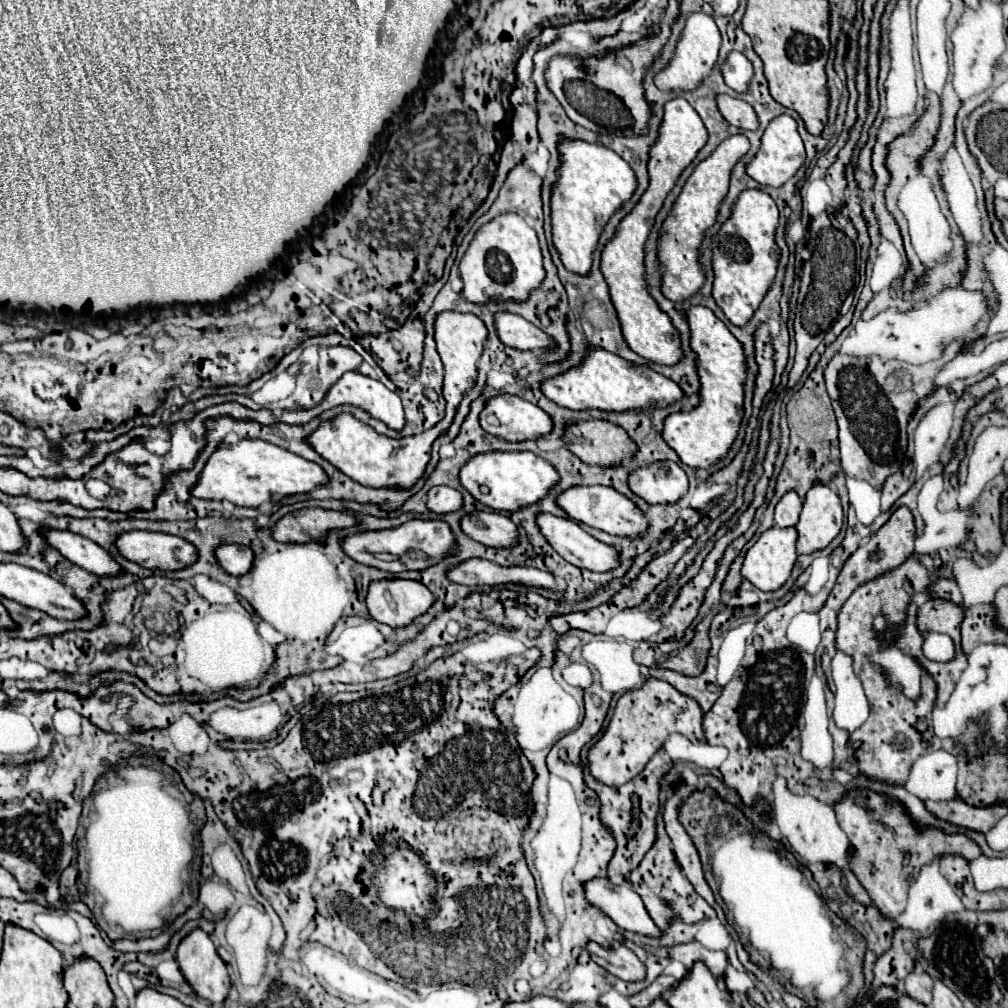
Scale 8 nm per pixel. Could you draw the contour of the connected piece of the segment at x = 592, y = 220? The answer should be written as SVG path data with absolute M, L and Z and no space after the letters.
M564 136L558 142L558 160L558 180L550 192L552 238L564 268L584 274L592 266L592 252L598 244L604 224L614 214L614 210L632 196L638 182L624 158L596 142L572 140Z

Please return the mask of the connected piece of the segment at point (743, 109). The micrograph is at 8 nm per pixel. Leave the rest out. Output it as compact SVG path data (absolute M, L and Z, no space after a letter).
M718 94L716 104L718 104L718 110L724 116L724 120L730 122L732 126L742 128L742 130L756 130L758 128L756 112L752 110L752 106L748 102L728 96L728 94Z

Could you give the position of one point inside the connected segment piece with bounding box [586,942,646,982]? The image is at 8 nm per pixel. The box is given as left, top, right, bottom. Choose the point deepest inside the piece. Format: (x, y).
(617, 959)

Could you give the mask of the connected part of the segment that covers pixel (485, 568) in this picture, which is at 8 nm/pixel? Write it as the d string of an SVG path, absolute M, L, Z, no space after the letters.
M468 558L460 564L456 564L446 574L456 584L466 586L498 586L498 584L526 584L526 586L544 586L550 590L556 590L554 576L548 572L542 572L538 568L524 568L524 566L500 566L484 558Z

